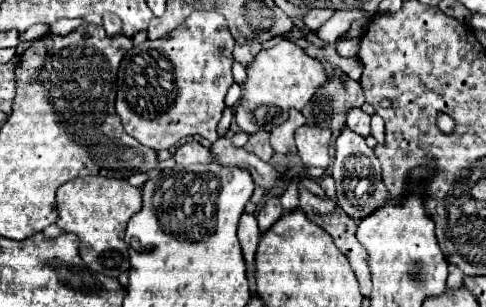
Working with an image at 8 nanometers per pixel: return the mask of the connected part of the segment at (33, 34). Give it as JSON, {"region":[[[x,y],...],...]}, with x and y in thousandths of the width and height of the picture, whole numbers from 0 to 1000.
{"region":[[[72,78],[51,111],[43,111],[43,130],[72,130],[72,124],[88,124],[101,111],[105,111],[105,91],[97,78]]]}

